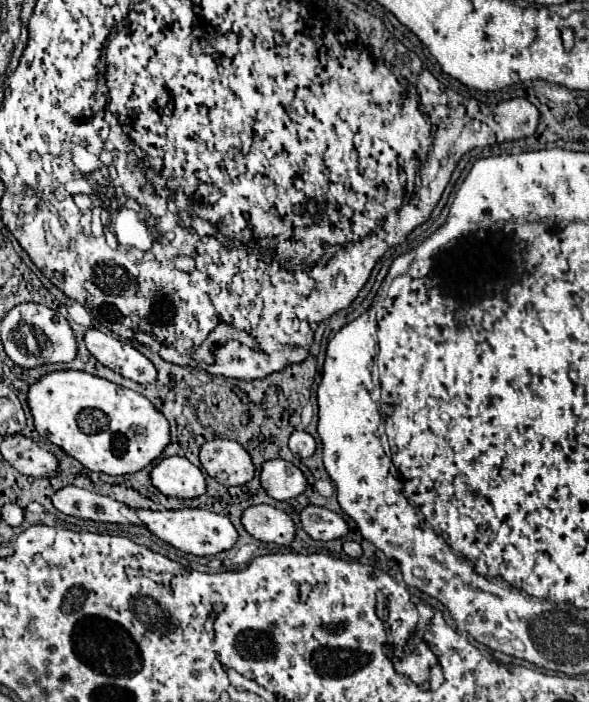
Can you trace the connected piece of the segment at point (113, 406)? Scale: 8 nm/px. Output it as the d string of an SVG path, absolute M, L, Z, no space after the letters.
M56 370L46 374L30 386L28 406L36 430L92 472L112 476L138 472L170 444L170 424L148 398L88 372Z

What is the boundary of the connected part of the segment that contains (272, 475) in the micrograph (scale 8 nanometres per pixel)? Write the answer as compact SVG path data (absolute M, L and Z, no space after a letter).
M268 460L260 474L262 488L274 500L290 500L302 494L308 486L304 472L286 460Z

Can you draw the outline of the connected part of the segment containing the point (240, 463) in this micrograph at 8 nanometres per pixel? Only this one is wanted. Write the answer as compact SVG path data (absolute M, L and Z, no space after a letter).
M214 438L200 450L200 462L206 472L224 486L242 486L254 478L250 454L234 440Z

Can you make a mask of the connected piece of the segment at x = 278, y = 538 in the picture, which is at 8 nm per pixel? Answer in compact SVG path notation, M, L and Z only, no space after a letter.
M270 504L250 506L242 514L242 524L248 534L262 542L276 542L288 546L294 540L294 522L284 512Z

